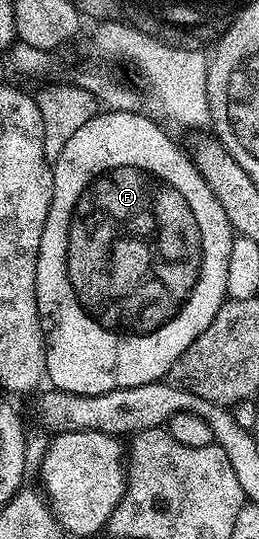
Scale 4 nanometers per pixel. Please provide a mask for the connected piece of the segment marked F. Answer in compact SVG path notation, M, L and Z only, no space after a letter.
M104 111L97 113L67 140L66 147L52 165L52 174L54 195L50 203L50 215L46 215L46 227L42 231L36 264L36 310L40 316L40 326L44 329L47 380L52 380L51 384L63 393L98 395L167 378L182 351L186 351L186 347L202 331L206 331L206 327L210 327L214 315L218 315L228 297L226 267L234 230L226 219L226 211L222 211L222 203L218 203L210 191L195 160L191 156L186 157L178 149L172 149L171 143L164 141L163 135L156 133L154 126L148 125L140 111L128 111L123 115L109 115Z

